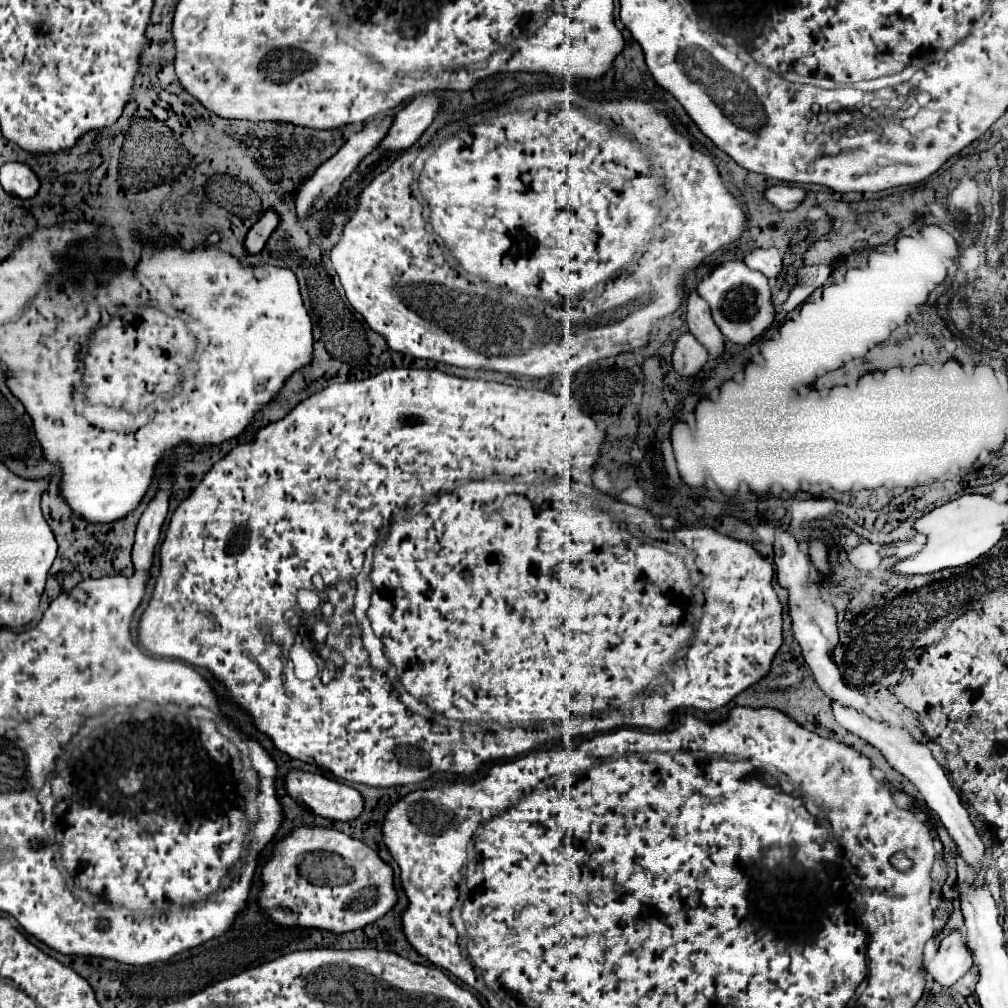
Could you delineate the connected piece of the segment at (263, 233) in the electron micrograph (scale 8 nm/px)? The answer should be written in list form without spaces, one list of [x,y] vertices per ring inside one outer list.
[[[271,210],[265,212],[261,216],[261,220],[245,236],[245,252],[247,254],[259,254],[261,248],[265,246],[267,238],[269,238],[269,234],[275,230],[277,222],[279,222],[279,216],[275,212],[271,212]]]

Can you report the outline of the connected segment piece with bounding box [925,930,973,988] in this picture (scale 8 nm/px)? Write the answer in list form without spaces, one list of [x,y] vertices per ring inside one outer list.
[[[957,930],[957,932],[953,932],[953,934],[949,934],[949,936],[941,942],[941,946],[939,946],[939,950],[937,950],[937,954],[935,954],[935,958],[927,964],[925,970],[927,970],[927,974],[929,974],[937,984],[949,988],[949,986],[953,986],[963,974],[969,972],[971,964],[973,964],[973,958],[971,958],[969,950],[965,948],[965,944],[961,942],[959,930]]]

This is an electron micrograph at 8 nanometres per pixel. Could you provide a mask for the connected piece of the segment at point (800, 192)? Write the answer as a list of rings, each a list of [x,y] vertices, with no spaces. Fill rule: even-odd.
[[[779,184],[779,186],[765,188],[763,196],[765,196],[767,202],[771,202],[779,210],[793,210],[805,198],[805,190],[797,188],[797,186],[783,186],[783,184]]]

